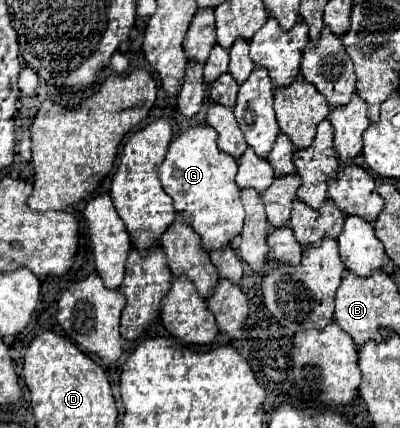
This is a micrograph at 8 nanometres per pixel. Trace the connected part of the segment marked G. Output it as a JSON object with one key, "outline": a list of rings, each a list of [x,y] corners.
{"outline":[[[208,124],[190,126],[184,134],[170,142],[166,160],[158,176],[162,188],[174,200],[174,208],[190,218],[190,226],[200,234],[204,250],[216,250],[230,244],[240,234],[244,222],[244,208],[240,202],[240,188],[234,182],[236,160],[222,152],[216,144],[218,132]]]}

